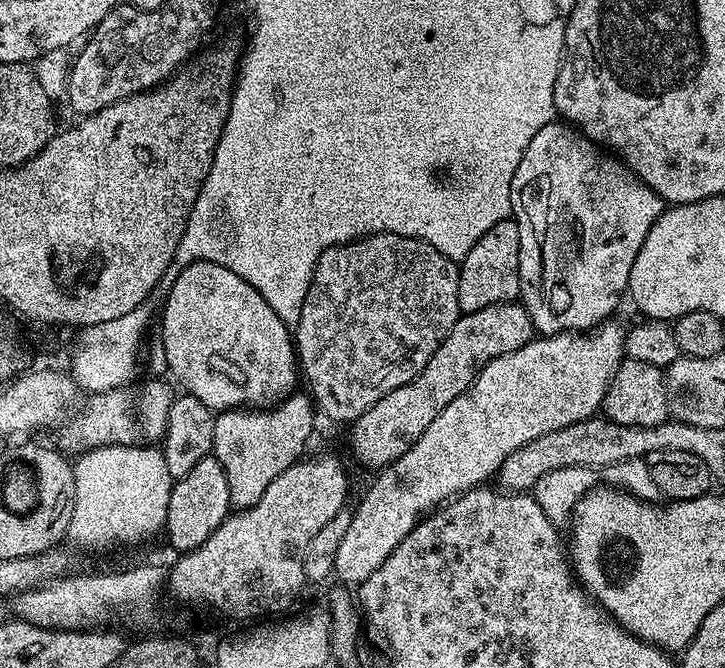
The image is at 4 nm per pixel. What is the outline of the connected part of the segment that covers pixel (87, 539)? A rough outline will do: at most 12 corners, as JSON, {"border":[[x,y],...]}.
{"border":[[159,447],[75,457],[66,536],[108,548],[163,529]]}

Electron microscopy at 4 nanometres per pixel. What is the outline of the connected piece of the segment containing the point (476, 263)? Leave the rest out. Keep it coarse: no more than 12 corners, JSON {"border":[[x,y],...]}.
{"border":[[515,219],[459,261],[461,313],[520,300]]}

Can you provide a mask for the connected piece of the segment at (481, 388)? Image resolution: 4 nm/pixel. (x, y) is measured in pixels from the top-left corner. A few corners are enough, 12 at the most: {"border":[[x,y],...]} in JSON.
{"border":[[625,325],[534,338],[377,475],[331,559],[360,585],[425,514],[601,411]]}

